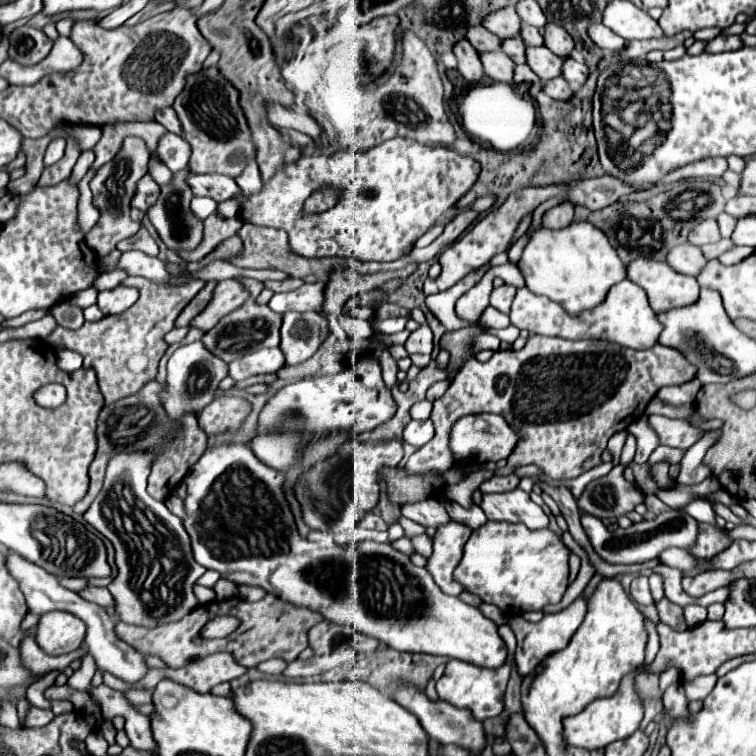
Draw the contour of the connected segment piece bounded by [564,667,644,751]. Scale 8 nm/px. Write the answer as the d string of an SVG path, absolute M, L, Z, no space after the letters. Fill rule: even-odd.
M634 669L632 673L628 673L622 681L620 681L620 687L614 695L610 697L602 697L602 699L594 699L584 711L580 711L578 715L572 715L572 717L566 717L564 719L564 739L568 741L568 745L576 745L576 747L582 747L582 749L602 749L614 741L620 741L620 739L626 739L630 737L638 727L640 727L640 721L644 717L644 707L642 707L642 701L638 697L638 691L636 691L636 675L640 673L642 669Z

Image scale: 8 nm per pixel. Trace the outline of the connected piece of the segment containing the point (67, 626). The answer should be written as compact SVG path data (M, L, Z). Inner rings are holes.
M66 611L44 613L36 625L36 643L48 655L62 655L78 649L84 635L86 625L82 619Z

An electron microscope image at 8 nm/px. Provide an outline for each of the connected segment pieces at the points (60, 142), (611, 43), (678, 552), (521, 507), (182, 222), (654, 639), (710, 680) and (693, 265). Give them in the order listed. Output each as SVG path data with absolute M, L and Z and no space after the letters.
M56 138L50 142L48 149L46 149L46 155L44 155L44 163L46 165L54 165L56 161L62 159L66 149L66 140L63 138Z
M590 25L588 27L588 37L600 47L600 49L608 49L608 51L616 51L620 49L620 45L624 45L622 37L616 37L608 27L604 25Z
M670 547L670 549L664 549L660 555L658 555L658 561L666 563L666 565L672 565L680 571L688 571L692 569L692 555L684 549L678 549L678 547Z
M512 489L506 493L484 493L480 509L490 521L524 523L530 529L548 527L548 515L522 489Z
M182 169L176 171L172 175L172 181L168 185L162 187L162 193L156 201L156 205L148 211L148 217L152 221L152 225L156 227L160 239L172 249L172 251L192 251L196 249L196 245L202 241L202 221L196 219L190 211L190 199L192 199L192 191L188 187L188 177L190 177L190 169Z
M645 618L644 625L647 627L648 632L648 643L645 651L644 665L650 665L659 651L660 640L655 629L655 624L651 620Z
M698 675L694 681L690 679L690 681L684 681L682 685L684 685L684 691L686 691L686 697L690 699L690 701L696 701L696 699L706 699L706 695L714 689L714 685L716 685L716 675Z
M682 243L682 245L676 245L670 249L670 253L666 255L666 263L678 273L696 275L706 265L706 259L696 245Z

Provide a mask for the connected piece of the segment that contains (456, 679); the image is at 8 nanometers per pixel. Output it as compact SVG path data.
M502 625L498 628L498 633L508 650L506 662L502 667L486 669L486 667L478 667L478 665L472 665L472 663L458 661L458 659L450 659L444 675L436 681L436 691L438 691L438 697L442 701L448 701L450 705L454 705L458 709L464 709L464 707L470 709L472 717L478 719L478 721L498 717L504 709L504 691L506 691L506 683L508 683L508 677L510 677L510 671L512 671L511 663L514 659L517 641L510 625Z

